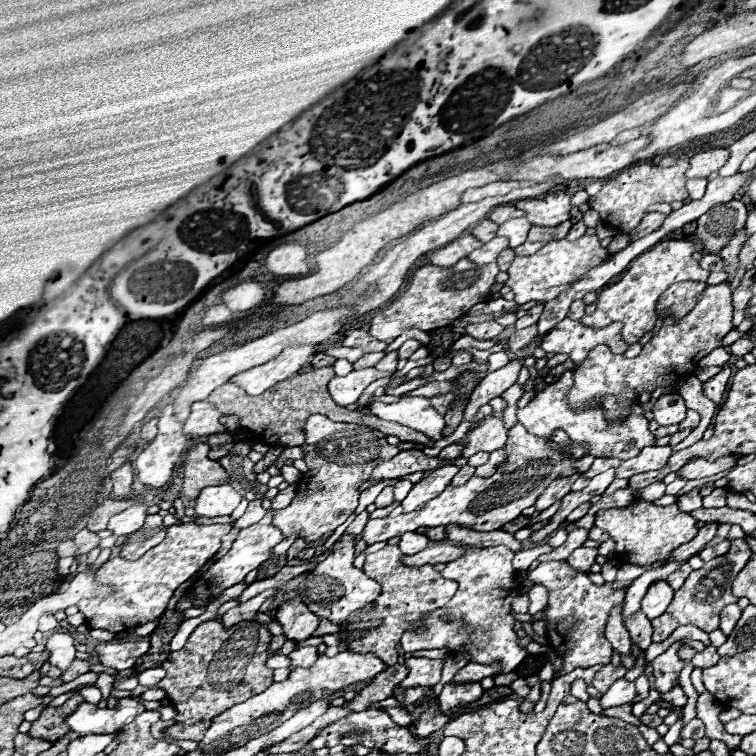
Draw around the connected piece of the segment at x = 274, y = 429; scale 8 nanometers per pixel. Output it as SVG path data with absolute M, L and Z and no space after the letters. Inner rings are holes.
M322 367L322 369L310 369L304 371L288 381L280 381L274 387L270 387L268 391L264 391L258 397L250 397L246 391L242 391L238 385L226 383L218 389L214 389L208 397L208 401L222 413L222 415L238 415L240 417L240 425L254 431L260 441L268 443L268 445L284 445L284 447L292 447L298 443L298 433L304 431L304 423L308 419L308 415L314 413L322 413L332 421L344 421L344 423L358 423L358 425L366 425L372 429L382 431L384 435L396 435L400 441L412 441L418 445L432 445L432 441L418 433L412 431L410 427L404 427L400 423L390 423L390 421L382 421L372 413L362 413L362 411L350 411L346 407L336 405L330 395L328 395L328 383L334 377L334 369L332 367Z

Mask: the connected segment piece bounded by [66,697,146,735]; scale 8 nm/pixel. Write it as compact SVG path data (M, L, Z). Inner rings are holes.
M126 697L118 703L118 707L110 709L102 709L96 705L90 705L86 701L80 703L80 707L76 707L74 715L68 715L66 723L70 725L72 731L88 735L88 733L116 733L120 727L128 725L130 721L134 721L136 715L140 715L144 709L144 705L140 705L138 701Z

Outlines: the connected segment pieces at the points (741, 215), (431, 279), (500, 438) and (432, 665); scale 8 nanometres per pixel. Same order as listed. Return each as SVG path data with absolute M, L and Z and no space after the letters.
M740 199L724 205L714 205L698 219L696 237L702 241L704 251L718 253L738 233L748 217L748 209Z
M462 259L456 265L444 269L438 265L422 265L416 269L412 283L406 287L402 295L392 299L392 303L384 307L372 317L370 323L370 335L384 341L392 343L398 335L402 335L406 329L422 329L422 331L434 331L438 327L450 325L460 317L460 313L468 313L472 305L484 301L490 293L490 287L494 285L494 279L498 275L498 265L488 263L488 265L476 265L470 259Z
M492 415L488 417L478 429L470 431L464 441L466 441L466 449L464 449L464 457L470 457L472 453L478 453L478 451L486 451L486 453L492 453L500 447L504 447L506 443L506 429L504 429L504 423L500 417Z
M408 657L406 665L408 665L410 673L404 679L404 683L400 683L402 687L416 687L416 685L434 687L441 679L444 661L442 659L426 659L426 657Z

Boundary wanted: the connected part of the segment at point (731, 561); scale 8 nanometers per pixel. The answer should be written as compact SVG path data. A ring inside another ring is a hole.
M734 539L732 541L732 547L730 547L730 551L726 555L716 557L716 559L704 563L704 567L698 569L698 571L692 571L690 577L686 579L684 587L680 587L680 591L674 593L674 599L668 605L668 609L664 611L664 615L660 615L660 617L656 617L652 621L652 627L654 627L652 641L654 643L662 643L664 639L668 639L674 633L674 629L678 625L696 625L696 627L700 627L706 633L718 629L718 623L720 623L718 615L720 615L720 611L726 605L738 601L738 597L732 595L730 583L740 573L740 569L748 563L750 555L752 555L752 551L746 545L746 541L744 539Z

